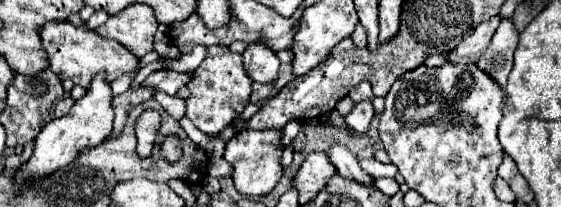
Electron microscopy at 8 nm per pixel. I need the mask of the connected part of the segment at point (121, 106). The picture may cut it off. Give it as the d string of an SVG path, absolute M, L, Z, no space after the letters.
M139 86L137 90L127 90L127 92L119 94L119 96L115 96L115 98L113 98L113 102L111 102L113 112L115 112L113 132L111 132L111 136L107 136L107 140L109 140L109 138L113 138L113 136L119 136L119 134L123 132L125 124L127 124L129 112L131 112L137 104L147 102L151 96L153 96L153 90L151 90L151 88L143 88L143 86Z

